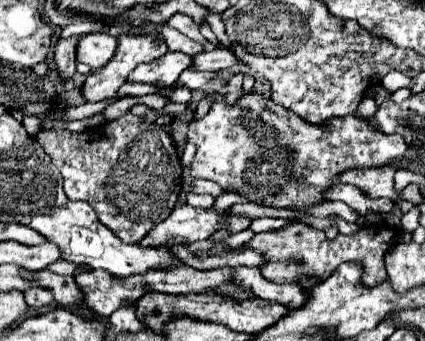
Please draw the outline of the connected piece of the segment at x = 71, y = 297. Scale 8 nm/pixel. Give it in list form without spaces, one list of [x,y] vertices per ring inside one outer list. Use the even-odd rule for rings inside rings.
[[[41,270],[37,274],[37,284],[43,288],[53,290],[55,294],[55,302],[59,306],[75,306],[75,304],[83,304],[81,292],[75,284],[73,276],[59,276],[51,270]]]

